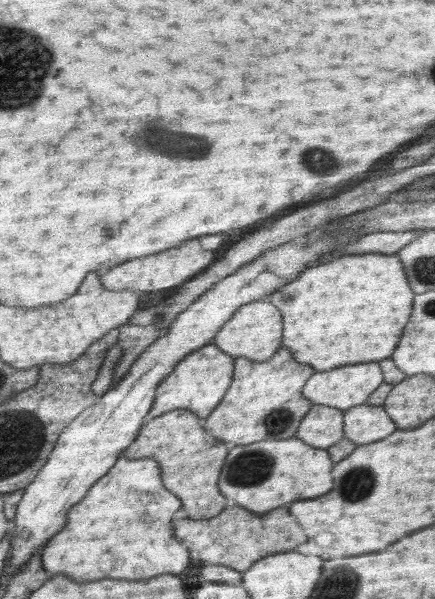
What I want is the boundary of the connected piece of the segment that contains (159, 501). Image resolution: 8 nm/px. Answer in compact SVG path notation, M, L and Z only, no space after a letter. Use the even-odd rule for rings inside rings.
M119 456L109 473L89 488L88 495L80 501L81 505L76 504L71 509L65 528L41 550L41 564L51 575L65 574L71 581L131 581L161 573L177 575L189 565L187 547L171 533L171 519L173 513L181 509L181 501L163 487L157 460ZM105 557L117 559L117 565L103 565Z

